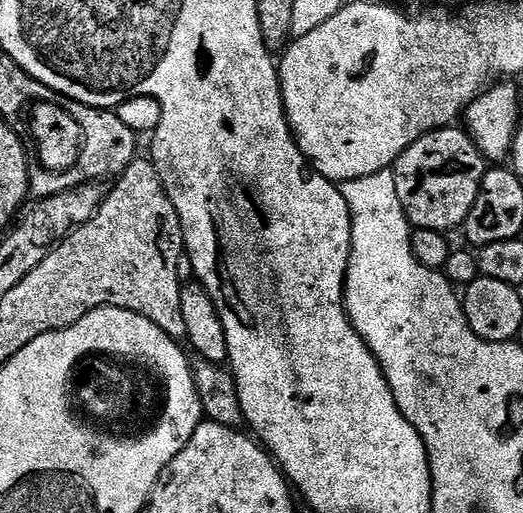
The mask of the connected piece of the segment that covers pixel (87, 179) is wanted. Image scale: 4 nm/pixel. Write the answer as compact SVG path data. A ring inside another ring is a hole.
M68 101L66 110L76 120L82 134L82 148L80 157L72 169L64 172L41 172L40 185L45 194L65 193L68 189L77 189L80 185L100 183L109 177L115 179L130 167L130 163L137 160L136 141L138 135L118 119L115 111L110 109L92 109L77 101Z

